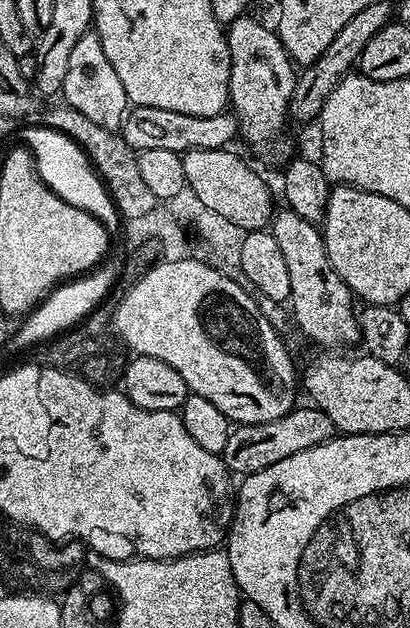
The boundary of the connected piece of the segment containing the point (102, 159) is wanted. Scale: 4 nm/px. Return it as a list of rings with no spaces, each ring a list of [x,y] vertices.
[[[56,102],[56,107],[47,107],[43,111],[42,126],[52,127],[72,139],[90,159],[99,178],[107,186],[111,199],[119,214],[144,215],[145,211],[157,202],[155,194],[145,186],[141,178],[141,169],[137,169],[137,153],[122,137],[119,131],[105,129],[105,125],[97,125],[85,113],[77,113],[67,103]]]

